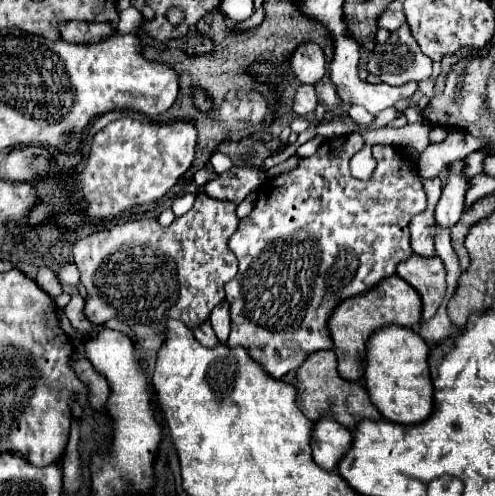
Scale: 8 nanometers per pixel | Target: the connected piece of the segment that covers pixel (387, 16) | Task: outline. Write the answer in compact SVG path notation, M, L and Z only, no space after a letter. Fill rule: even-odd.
M386 10L386 12L380 14L380 18L378 18L378 26L380 26L380 28L386 28L386 30L394 30L394 28L398 28L398 26L404 24L404 22L406 22L404 14L402 14L402 12L392 12L392 10Z

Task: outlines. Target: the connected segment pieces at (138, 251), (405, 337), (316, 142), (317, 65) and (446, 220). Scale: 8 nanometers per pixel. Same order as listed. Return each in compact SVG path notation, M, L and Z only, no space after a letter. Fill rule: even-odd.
M202 194L196 196L194 206L170 226L160 226L156 220L134 220L78 238L74 242L72 254L74 264L80 270L80 282L86 288L84 316L92 324L102 324L112 316L120 316L138 336L136 348L146 354L156 354L164 342L164 336L160 336L158 330L166 320L176 318L194 328L208 320L212 308L224 300L224 284L238 272L236 256L232 256L226 246L232 232L236 232L236 226L238 218L236 206L232 202L212 200Z
M384 326L368 338L362 378L372 404L384 418L400 424L418 424L430 416L434 408L434 388L428 370L428 350L424 338L406 326Z
M316 136L314 140L310 140L310 142L302 144L302 146L298 146L298 150L296 150L296 156L298 156L298 158L306 158L306 156L314 154L314 152L316 152L316 148L320 146L320 142L322 142L322 140L324 140L322 136Z
M300 44L296 52L290 56L290 74L292 78L306 80L306 82L316 82L324 76L326 72L326 62L324 54L318 46L314 44Z
M456 160L448 168L446 184L442 188L442 196L436 206L438 230L448 230L458 222L460 214L464 212L466 188L468 188L468 178L464 174L464 160Z

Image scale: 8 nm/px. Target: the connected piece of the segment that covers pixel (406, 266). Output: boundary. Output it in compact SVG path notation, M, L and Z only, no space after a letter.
M412 254L406 262L400 262L396 266L396 274L400 274L400 278L416 288L422 298L422 320L430 320L446 294L444 264L436 256L422 258Z

